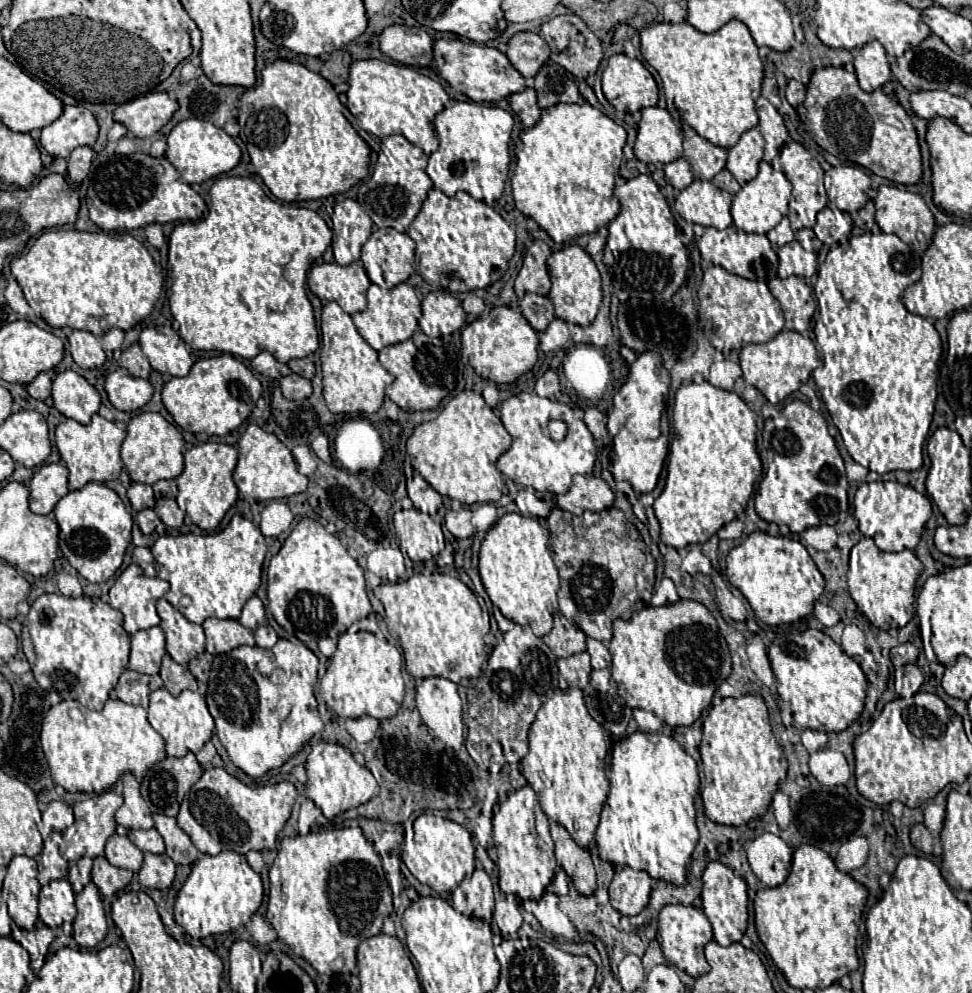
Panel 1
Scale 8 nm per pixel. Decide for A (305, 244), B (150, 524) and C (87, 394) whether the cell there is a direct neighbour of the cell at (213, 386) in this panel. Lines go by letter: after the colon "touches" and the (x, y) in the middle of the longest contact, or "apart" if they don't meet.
A: touches (230, 354)
B: apart
C: apart

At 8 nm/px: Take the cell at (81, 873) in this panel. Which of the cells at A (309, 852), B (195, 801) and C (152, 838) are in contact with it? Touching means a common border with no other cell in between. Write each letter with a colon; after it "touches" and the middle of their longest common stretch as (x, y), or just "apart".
A: apart
B: apart
C: apart

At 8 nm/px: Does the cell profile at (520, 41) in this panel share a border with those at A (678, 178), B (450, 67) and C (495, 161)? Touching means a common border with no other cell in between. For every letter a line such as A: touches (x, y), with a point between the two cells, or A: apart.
A: apart
B: touches (516, 69)
C: apart

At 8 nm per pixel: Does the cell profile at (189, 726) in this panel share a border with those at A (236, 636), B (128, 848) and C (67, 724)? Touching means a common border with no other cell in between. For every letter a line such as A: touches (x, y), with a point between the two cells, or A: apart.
A: apart
B: apart
C: touches (157, 732)

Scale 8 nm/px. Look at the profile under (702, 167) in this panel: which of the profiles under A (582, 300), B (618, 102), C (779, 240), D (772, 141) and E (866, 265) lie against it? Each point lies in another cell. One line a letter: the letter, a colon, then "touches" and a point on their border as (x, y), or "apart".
A: apart
B: apart
C: apart
D: apart
E: apart

